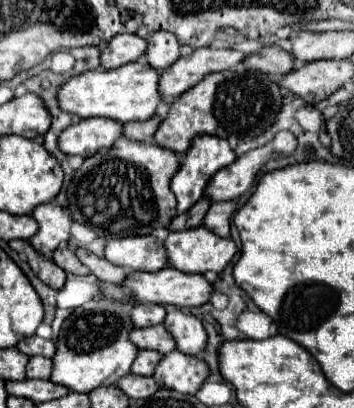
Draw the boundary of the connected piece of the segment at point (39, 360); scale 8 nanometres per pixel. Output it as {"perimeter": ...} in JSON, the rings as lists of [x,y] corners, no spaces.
{"perimeter":[[[31,356],[27,364],[27,378],[49,378],[51,376],[51,360],[43,356]]]}

